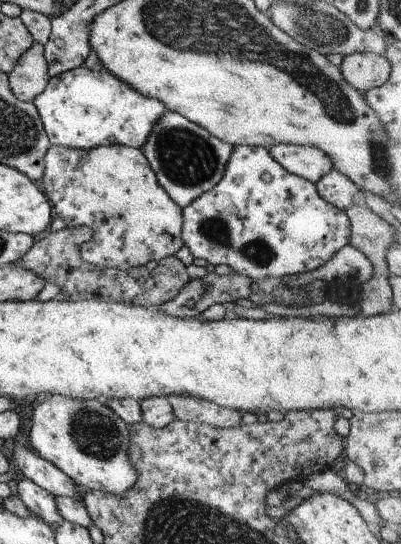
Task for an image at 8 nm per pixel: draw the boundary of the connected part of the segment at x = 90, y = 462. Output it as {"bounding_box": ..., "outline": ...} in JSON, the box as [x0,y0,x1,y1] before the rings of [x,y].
{"bounding_box":[27,394,137,496],"outline":[[[51,394],[39,397],[33,402],[30,421],[31,427],[27,439],[31,449],[41,458],[54,464],[63,474],[67,474],[75,486],[89,488],[89,490],[101,490],[101,492],[117,496],[135,484],[137,474],[127,458],[128,427],[105,403],[97,399],[79,400],[79,398]]]}

